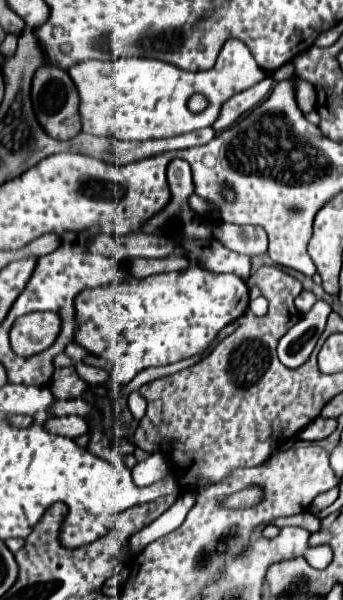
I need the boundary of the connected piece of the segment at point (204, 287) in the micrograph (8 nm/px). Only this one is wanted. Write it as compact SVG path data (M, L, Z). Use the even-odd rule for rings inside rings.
M194 264L180 272L154 274L142 280L130 276L122 284L88 288L76 296L78 332L74 342L90 354L106 358L114 368L110 380L124 386L144 368L202 354L224 326L246 312L248 300L250 290L242 278L204 272Z

